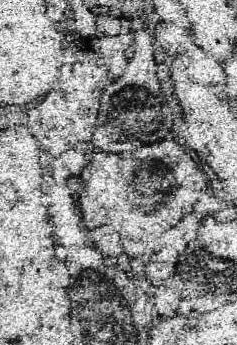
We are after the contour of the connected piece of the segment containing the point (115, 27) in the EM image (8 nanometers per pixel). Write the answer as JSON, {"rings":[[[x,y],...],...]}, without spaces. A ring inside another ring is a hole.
{"rings":[[[105,16],[97,22],[97,32],[103,34],[103,36],[109,36],[109,38],[117,38],[119,32],[121,32],[121,20]]]}

